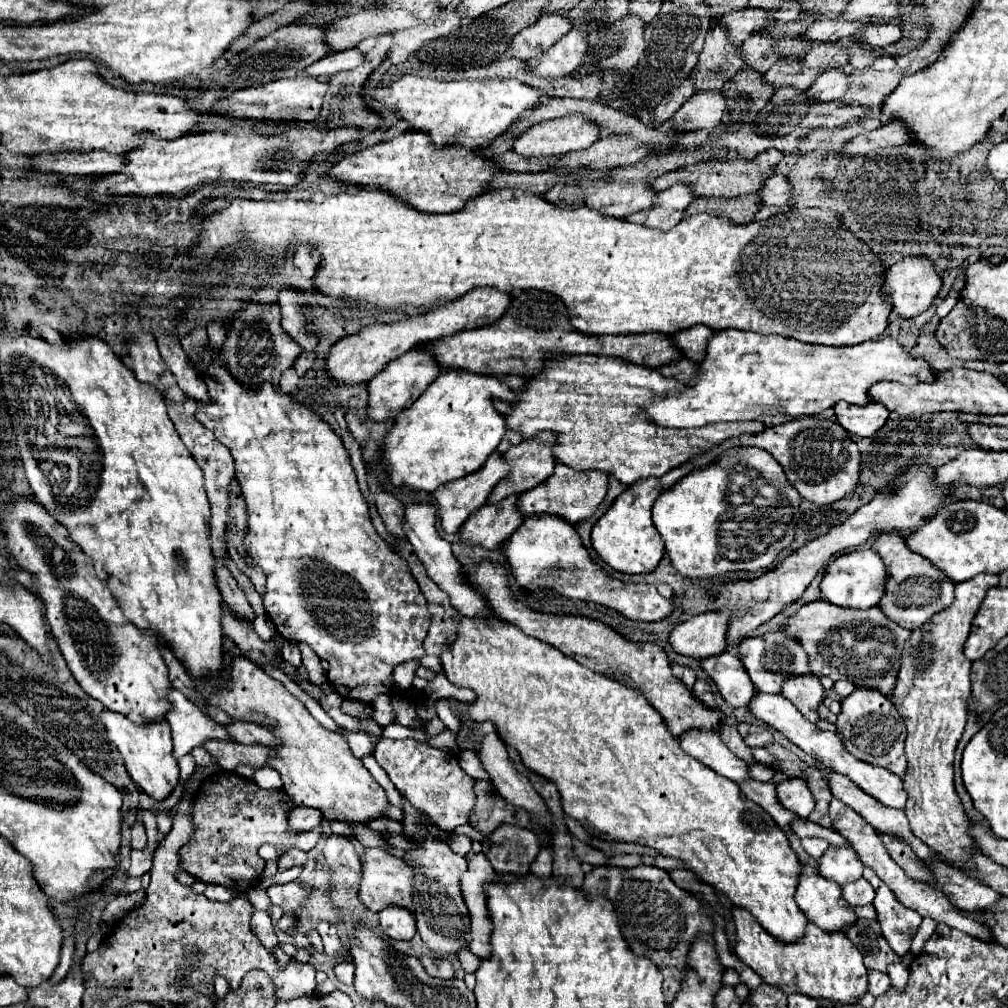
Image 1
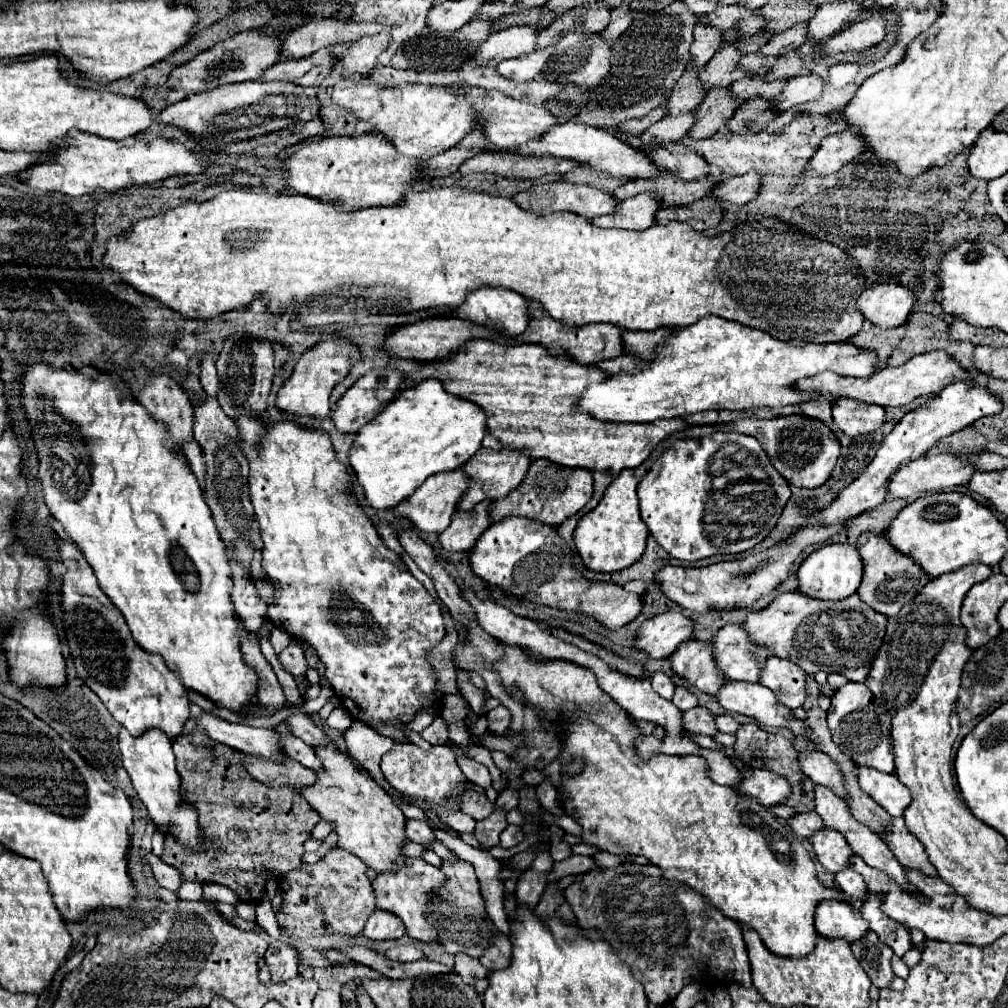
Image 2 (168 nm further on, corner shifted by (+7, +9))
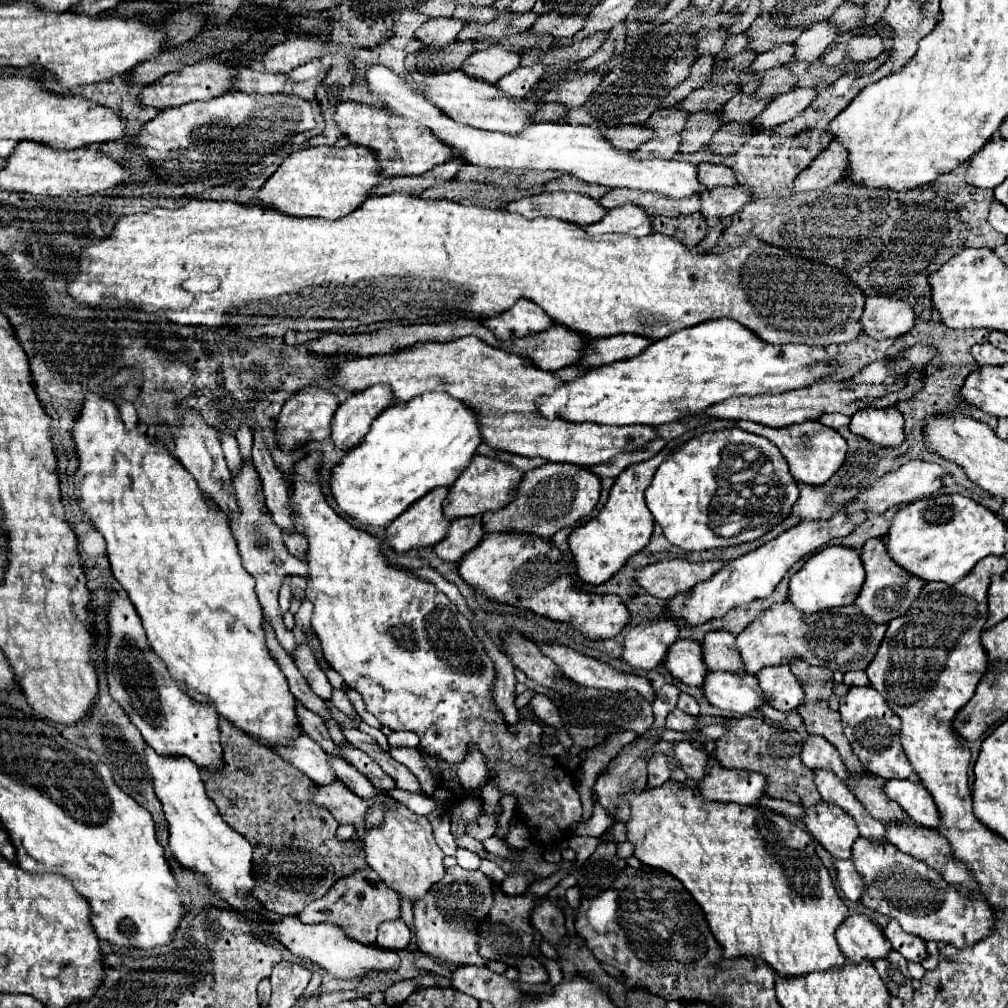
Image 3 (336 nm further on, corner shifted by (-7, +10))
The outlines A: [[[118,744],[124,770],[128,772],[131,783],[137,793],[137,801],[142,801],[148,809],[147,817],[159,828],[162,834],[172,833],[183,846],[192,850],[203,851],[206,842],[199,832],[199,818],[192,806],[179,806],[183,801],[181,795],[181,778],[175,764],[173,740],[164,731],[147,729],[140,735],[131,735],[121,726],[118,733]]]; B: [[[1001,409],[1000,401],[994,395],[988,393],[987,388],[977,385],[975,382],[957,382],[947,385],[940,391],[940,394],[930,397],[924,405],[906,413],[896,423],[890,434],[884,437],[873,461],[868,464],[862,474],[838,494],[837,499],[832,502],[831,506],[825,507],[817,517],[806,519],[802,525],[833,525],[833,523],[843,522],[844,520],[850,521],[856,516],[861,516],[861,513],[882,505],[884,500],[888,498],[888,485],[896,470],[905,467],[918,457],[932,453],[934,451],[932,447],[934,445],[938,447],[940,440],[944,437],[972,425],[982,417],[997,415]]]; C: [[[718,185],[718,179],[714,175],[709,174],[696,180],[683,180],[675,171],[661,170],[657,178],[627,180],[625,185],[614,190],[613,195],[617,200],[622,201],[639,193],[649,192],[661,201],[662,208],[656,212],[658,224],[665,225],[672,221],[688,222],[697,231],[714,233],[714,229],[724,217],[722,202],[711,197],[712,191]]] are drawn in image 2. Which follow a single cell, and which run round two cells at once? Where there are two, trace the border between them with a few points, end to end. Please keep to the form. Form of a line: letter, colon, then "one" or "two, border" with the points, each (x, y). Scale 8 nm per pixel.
A: one
B: one
C: two, border (710, 196), (706, 195), (689, 203), (662, 207)

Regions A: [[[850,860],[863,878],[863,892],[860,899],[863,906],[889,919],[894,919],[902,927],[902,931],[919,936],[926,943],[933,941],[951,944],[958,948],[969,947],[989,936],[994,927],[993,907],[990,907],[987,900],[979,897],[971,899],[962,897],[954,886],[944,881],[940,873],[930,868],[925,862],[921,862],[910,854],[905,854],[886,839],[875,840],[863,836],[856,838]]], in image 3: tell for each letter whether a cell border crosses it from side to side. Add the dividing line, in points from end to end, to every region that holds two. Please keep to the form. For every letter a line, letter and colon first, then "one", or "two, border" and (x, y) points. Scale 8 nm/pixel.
A: one

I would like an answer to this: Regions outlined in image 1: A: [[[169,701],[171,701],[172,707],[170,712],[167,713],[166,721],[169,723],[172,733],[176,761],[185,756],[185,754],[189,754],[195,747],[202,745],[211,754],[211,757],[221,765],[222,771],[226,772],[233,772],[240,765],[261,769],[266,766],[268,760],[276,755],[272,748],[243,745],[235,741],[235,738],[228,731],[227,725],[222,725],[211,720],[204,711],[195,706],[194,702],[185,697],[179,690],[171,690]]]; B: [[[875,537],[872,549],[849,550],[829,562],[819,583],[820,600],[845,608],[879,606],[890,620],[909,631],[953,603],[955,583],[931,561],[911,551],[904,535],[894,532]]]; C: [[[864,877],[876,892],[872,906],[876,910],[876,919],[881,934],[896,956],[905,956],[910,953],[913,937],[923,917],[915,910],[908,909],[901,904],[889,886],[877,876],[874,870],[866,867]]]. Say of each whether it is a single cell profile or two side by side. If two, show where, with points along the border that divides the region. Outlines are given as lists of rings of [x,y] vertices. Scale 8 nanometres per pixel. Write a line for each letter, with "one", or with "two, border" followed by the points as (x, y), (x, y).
A: two, border (236, 741), (221, 742), (218, 739), (211, 739), (204, 745)
B: two, border (871, 549), (882, 561), (886, 572), (884, 589), (876, 603), (877, 605)
C: one

